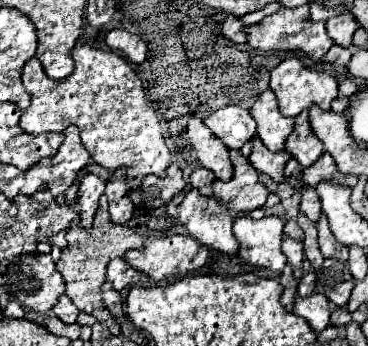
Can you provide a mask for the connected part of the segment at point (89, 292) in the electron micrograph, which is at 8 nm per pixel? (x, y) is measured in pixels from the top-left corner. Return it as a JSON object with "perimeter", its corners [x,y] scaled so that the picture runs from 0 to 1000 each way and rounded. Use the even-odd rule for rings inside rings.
{"perimeter":[[[198,633],[182,668],[182,720],[166,725],[166,743],[155,754],[155,777],[182,818],[177,841],[182,858],[215,887],[215,899],[264,916],[269,934],[296,939],[307,910],[285,893],[274,864],[274,824],[285,818],[285,772],[302,749],[334,743],[345,720],[383,720],[383,714],[389,714],[389,685],[372,679],[367,662],[356,662],[351,650],[318,650],[307,639],[291,639],[226,662],[215,656],[215,633]]]}

